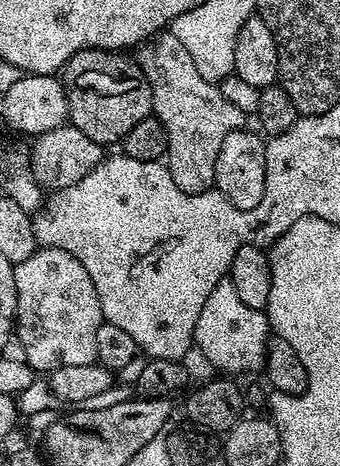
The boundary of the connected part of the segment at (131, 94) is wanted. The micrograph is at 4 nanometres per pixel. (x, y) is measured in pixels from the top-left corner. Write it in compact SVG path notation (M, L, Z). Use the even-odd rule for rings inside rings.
M82 48L63 69L63 83L69 107L68 123L83 130L91 142L120 145L125 135L153 110L153 95L136 59L117 50Z

